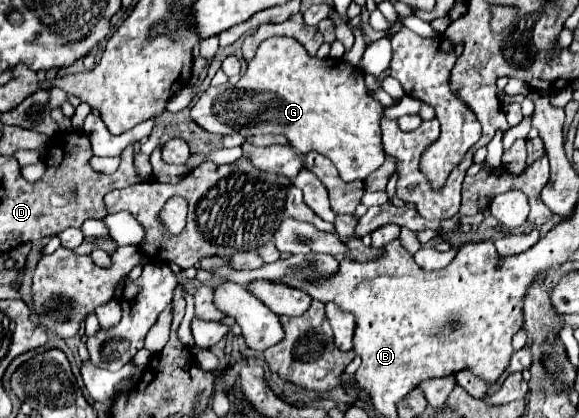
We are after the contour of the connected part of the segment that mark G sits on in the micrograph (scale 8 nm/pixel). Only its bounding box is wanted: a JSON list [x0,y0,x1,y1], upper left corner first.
[190,37,386,181]

